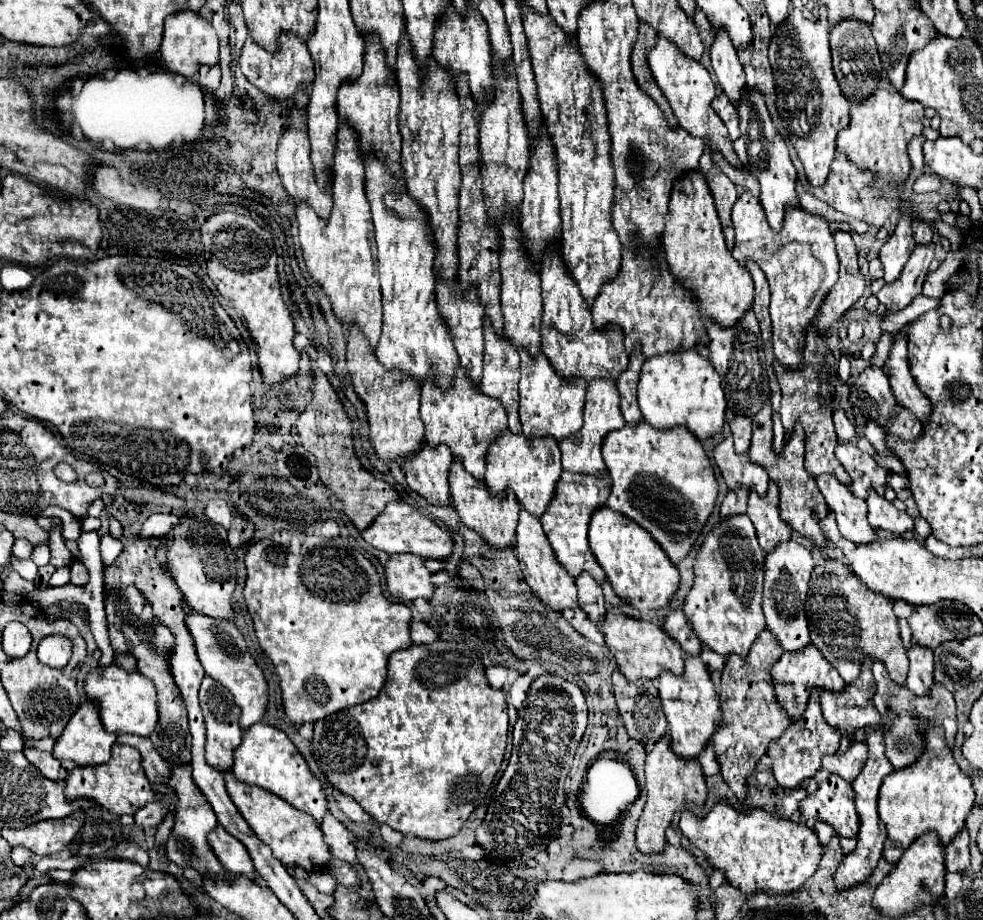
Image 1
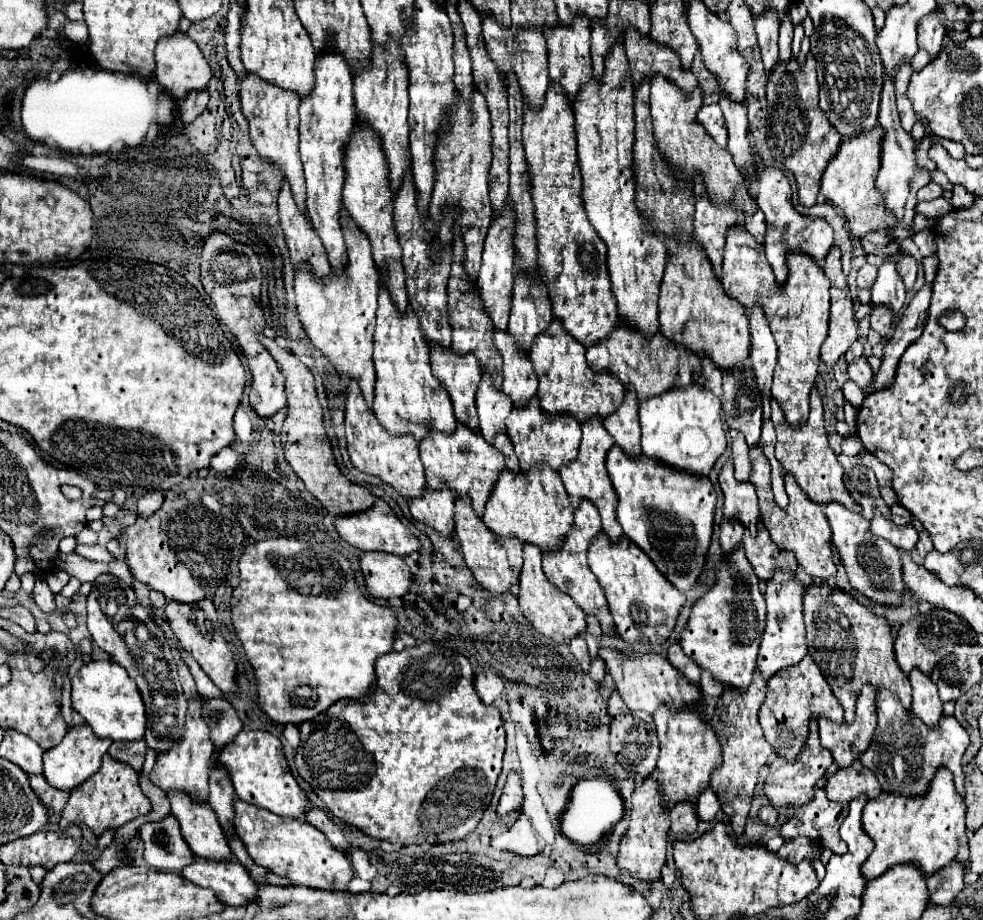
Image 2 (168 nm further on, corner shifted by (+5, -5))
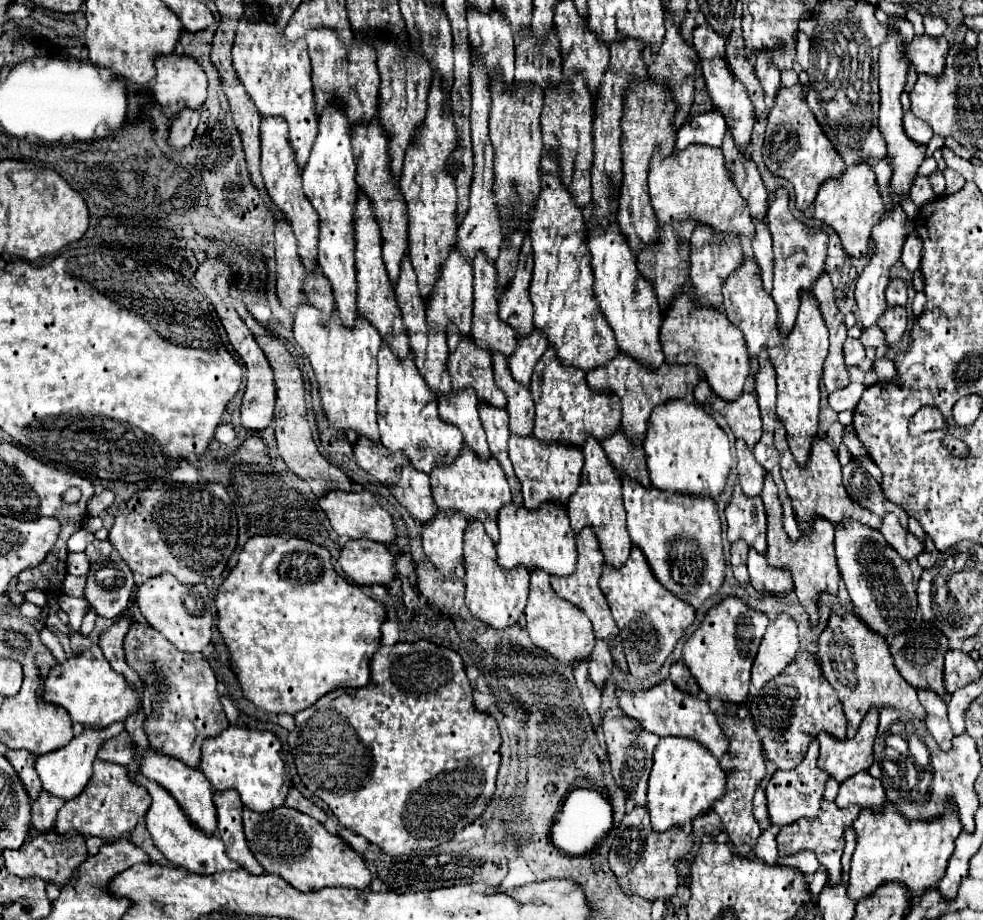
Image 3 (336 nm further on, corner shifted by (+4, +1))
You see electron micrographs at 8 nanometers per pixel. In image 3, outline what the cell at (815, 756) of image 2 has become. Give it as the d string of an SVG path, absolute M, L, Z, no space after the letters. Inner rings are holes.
M818 738L812 740L802 764L798 764L794 770L776 770L774 776L768 780L766 796L768 796L768 814L770 814L772 824L786 826L798 818L818 816L820 800L824 794L824 784L830 776L822 772L822 768L818 768L816 762L818 762Z

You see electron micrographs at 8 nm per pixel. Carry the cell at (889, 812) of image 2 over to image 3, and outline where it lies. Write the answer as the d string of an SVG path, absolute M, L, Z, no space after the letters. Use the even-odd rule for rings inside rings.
M886 802L880 812L862 810L852 826L858 834L858 844L852 856L848 896L854 902L890 880L904 882L912 890L912 896L920 896L926 888L936 888L954 852L954 840L962 832L954 802L946 802L944 812L930 820L908 820L898 812L894 802Z

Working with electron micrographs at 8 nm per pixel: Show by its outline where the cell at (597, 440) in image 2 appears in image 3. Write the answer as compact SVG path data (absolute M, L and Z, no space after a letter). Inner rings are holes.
M590 436L590 440L586 440L586 444L582 446L582 452L584 452L584 468L582 468L580 486L574 492L574 496L570 496L570 500L568 500L570 524L572 524L574 532L580 532L580 528L584 528L584 526L592 526L596 532L596 538L600 542L600 550L604 554L606 564L620 568L628 560L628 554L632 548L630 536L626 532L626 510L622 504L622 482L620 482L618 472L610 464L604 448L600 446L598 440L594 440L594 436Z

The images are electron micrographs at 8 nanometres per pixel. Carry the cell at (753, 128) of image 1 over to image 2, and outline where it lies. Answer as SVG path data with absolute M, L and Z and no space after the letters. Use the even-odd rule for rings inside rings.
M757 168L755 176L749 180L749 194L755 198L759 210L765 214L767 220L767 236L765 236L765 254L773 268L773 274L777 278L777 284L783 284L787 280L787 260L785 256L791 252L811 254L817 262L825 258L825 254L833 246L833 230L827 222L817 218L807 218L795 212L791 202L791 186L787 176L781 170L771 168Z

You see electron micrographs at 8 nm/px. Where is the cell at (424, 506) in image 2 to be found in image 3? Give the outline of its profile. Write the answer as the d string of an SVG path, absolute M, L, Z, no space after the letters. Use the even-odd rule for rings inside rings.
M436 512L436 516L428 522L422 524L422 542L424 542L424 552L426 556L440 568L442 576L448 576L454 572L456 564L462 560L462 536L466 528L466 518L460 512Z

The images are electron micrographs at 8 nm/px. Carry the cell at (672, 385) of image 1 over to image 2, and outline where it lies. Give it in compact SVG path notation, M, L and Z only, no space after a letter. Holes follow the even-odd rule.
M693 384L687 388L673 388L661 396L641 402L639 406L643 454L679 472L709 476L715 462L727 448L727 436L721 424L719 398L703 386Z

